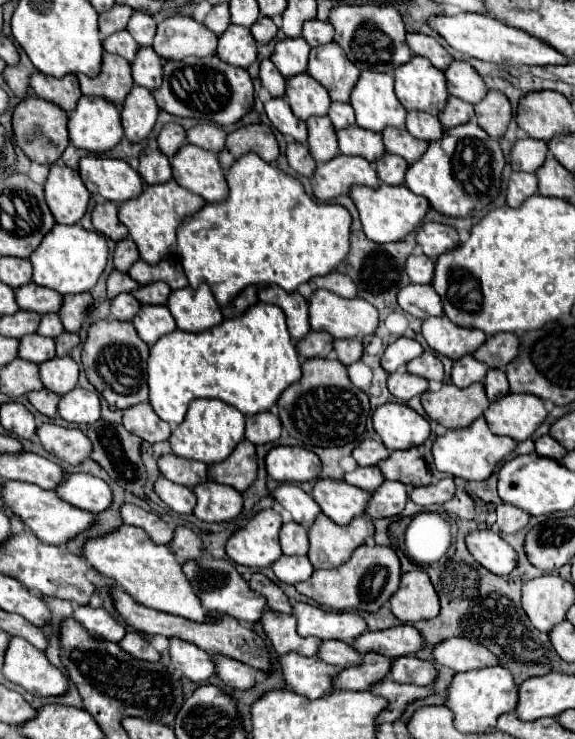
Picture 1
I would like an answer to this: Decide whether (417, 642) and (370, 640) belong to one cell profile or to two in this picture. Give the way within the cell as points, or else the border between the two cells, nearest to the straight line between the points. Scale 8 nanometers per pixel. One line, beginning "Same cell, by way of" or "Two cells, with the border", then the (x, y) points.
Same cell, by way of (393, 643)

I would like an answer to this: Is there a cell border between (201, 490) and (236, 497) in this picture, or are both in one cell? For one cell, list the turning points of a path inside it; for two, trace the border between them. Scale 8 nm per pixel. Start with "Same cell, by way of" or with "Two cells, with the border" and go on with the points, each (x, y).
Same cell, by way of (224, 493)

